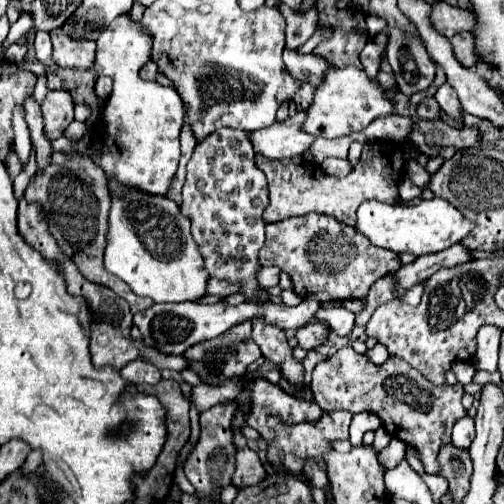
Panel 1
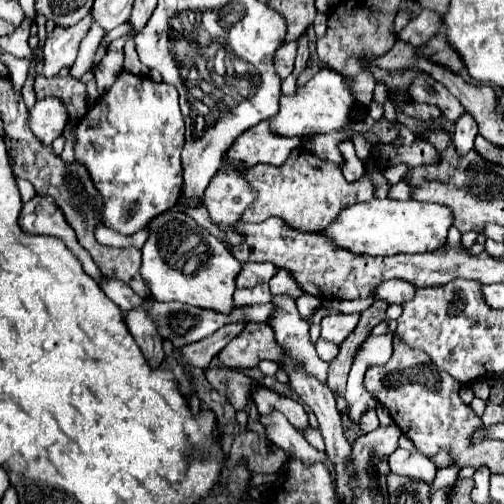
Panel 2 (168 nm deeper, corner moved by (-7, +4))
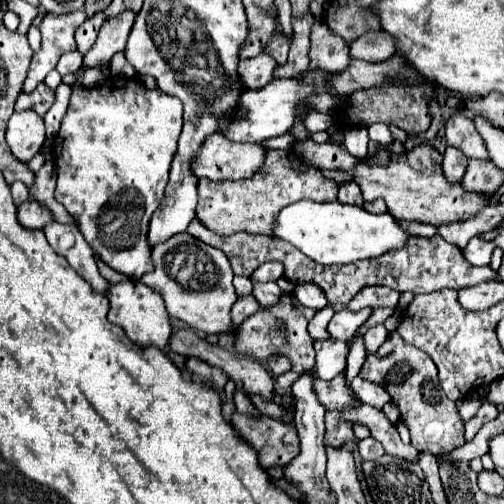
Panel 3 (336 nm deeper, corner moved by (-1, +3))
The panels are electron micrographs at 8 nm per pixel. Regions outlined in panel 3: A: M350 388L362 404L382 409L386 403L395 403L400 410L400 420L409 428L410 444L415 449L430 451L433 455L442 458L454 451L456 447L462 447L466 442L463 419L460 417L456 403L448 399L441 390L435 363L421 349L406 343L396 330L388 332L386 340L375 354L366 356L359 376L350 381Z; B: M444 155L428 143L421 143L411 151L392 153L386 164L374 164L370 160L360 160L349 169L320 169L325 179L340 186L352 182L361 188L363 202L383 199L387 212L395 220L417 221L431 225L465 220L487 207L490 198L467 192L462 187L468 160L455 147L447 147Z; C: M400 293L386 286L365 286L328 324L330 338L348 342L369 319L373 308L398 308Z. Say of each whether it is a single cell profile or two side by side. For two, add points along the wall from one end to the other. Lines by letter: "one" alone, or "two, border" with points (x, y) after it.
A: two, border (357, 377), (380, 384), (392, 401)
B: two, border (442, 155), (442, 174), (450, 182), (461, 183)
C: two, border (345, 306), (352, 310), (358, 310), (365, 306), (372, 308)

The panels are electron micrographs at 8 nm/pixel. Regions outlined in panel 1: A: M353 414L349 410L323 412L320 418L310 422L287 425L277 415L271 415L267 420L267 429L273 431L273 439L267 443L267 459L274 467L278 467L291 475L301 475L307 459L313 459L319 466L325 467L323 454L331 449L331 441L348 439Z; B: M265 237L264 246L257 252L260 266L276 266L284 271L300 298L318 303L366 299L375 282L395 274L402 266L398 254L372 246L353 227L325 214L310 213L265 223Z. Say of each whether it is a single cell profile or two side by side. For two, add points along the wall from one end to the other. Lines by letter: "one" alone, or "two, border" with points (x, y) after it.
A: one
B: one

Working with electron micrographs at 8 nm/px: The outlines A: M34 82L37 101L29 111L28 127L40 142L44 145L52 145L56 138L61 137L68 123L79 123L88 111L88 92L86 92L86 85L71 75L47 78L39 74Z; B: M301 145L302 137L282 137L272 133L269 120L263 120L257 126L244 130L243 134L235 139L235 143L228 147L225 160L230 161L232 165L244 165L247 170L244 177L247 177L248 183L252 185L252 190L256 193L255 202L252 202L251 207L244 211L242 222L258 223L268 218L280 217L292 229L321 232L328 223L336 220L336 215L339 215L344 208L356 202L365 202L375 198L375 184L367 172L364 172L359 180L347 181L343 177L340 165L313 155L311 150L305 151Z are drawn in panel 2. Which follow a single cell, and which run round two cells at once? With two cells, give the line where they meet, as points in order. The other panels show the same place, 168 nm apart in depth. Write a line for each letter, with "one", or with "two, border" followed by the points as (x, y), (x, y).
A: two, border (37, 100), (43, 97), (56, 96), (66, 106), (70, 122)
B: two, border (300, 147), (293, 149), (281, 165), (258, 162), (247, 170)

